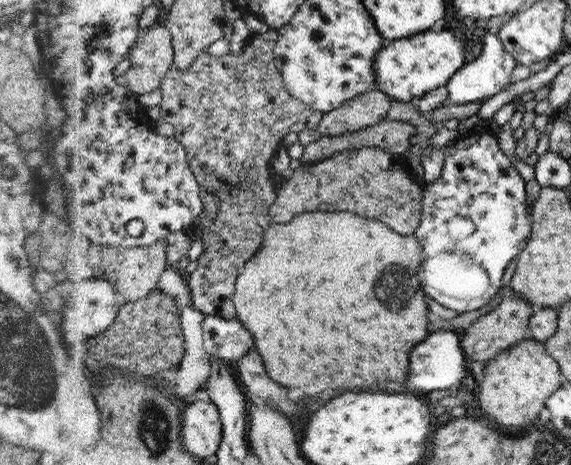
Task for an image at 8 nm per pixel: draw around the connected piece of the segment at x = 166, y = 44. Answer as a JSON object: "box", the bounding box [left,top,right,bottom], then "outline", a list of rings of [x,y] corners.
{"box":[125,24,175,95],"outline":[[[159,24],[146,29],[130,52],[131,67],[125,73],[138,95],[160,89],[175,66],[175,38],[171,29]]]}

